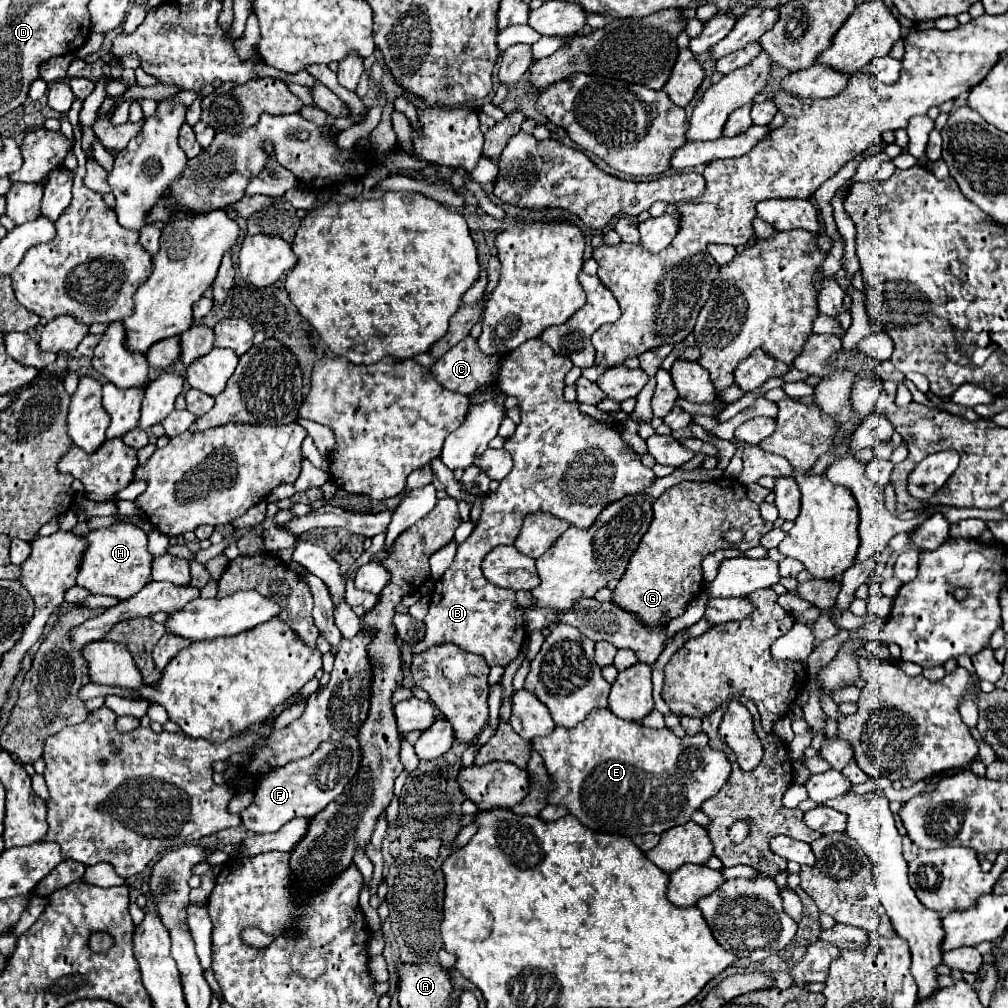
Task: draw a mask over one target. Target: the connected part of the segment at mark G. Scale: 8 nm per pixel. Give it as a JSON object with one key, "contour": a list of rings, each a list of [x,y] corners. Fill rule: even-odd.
{"contour":[[[726,477],[720,481],[678,483],[666,489],[652,507],[654,519],[650,529],[644,533],[610,599],[620,609],[638,615],[640,621],[650,627],[684,615],[690,601],[704,591],[700,563],[708,553],[718,549],[738,549],[744,553],[758,547],[760,537],[772,529],[772,523],[760,517],[758,503],[748,499],[746,487]],[[734,527],[746,533],[738,545],[730,545],[722,539],[722,533]]]}

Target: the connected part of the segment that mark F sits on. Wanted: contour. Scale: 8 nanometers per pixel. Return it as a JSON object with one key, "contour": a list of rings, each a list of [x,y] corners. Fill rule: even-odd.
{"contour":[[[342,737],[340,741],[320,743],[312,755],[270,771],[268,777],[258,783],[252,805],[240,815],[244,827],[252,833],[274,833],[294,817],[314,817],[354,779],[360,769],[360,761],[362,749],[358,737]]]}

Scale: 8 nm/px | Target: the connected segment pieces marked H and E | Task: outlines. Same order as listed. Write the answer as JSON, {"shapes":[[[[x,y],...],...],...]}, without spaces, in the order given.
{"shapes":[[[[118,523],[108,529],[96,529],[86,539],[90,545],[84,553],[84,561],[76,579],[78,587],[84,587],[92,595],[98,593],[126,601],[134,597],[146,583],[150,583],[152,555],[148,553],[148,535],[142,529],[130,523]]],[[[594,709],[590,711],[590,715],[580,721],[578,725],[574,727],[556,727],[554,733],[550,737],[536,737],[532,741],[532,747],[536,753],[542,755],[544,759],[544,765],[546,765],[546,771],[550,775],[550,783],[552,783],[552,789],[550,793],[546,795],[546,801],[548,805],[564,805],[568,809],[568,813],[572,817],[576,817],[584,827],[592,829],[592,831],[598,831],[598,833],[612,833],[612,835],[624,835],[624,837],[634,837],[638,833],[664,833],[668,831],[670,827],[676,827],[676,825],[682,825],[682,823],[688,823],[692,813],[696,809],[700,809],[700,805],[708,799],[708,797],[714,797],[720,787],[728,781],[730,777],[730,763],[728,763],[728,757],[720,751],[720,749],[714,749],[708,745],[708,735],[706,733],[696,733],[696,735],[686,735],[686,737],[676,737],[670,729],[648,729],[640,723],[634,723],[634,721],[624,721],[620,717],[616,717],[610,709]]]]}

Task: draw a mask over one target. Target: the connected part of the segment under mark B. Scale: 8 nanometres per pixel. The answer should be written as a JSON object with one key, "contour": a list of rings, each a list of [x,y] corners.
{"contour":[[[530,339],[512,353],[508,353],[502,363],[500,363],[500,373],[498,373],[498,387],[514,395],[520,405],[520,423],[516,425],[516,431],[512,437],[504,441],[504,451],[512,455],[512,471],[500,481],[496,491],[490,491],[484,501],[482,501],[482,517],[478,527],[472,531],[472,535],[456,549],[456,557],[452,565],[446,569],[442,579],[436,583],[432,599],[430,599],[430,609],[424,619],[426,623],[426,635],[420,643],[412,647],[412,653],[420,655],[426,649],[442,643],[454,643],[460,649],[468,653],[482,655],[490,667],[500,665],[506,667],[512,659],[518,657],[522,651],[524,639],[526,639],[526,629],[524,629],[524,609],[516,603],[516,597],[512,591],[490,585],[486,577],[482,575],[480,563],[482,559],[498,545],[512,545],[520,533],[522,521],[528,513],[544,511],[552,513],[564,521],[568,521],[574,527],[586,529],[590,527],[598,513],[610,503],[616,501],[624,495],[630,493],[646,493],[646,487],[654,481],[654,471],[650,467],[644,467],[640,461],[640,455],[622,441],[622,435],[608,427],[606,423],[600,423],[592,419],[590,415],[580,413],[578,403],[568,403],[564,401],[564,377],[572,369],[572,361],[568,357],[556,355],[550,345],[546,345],[542,339]]]}

